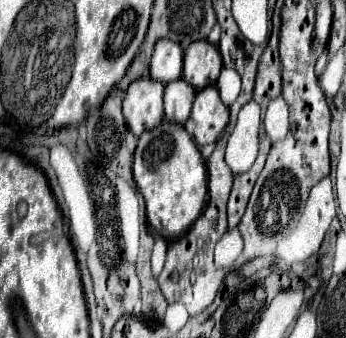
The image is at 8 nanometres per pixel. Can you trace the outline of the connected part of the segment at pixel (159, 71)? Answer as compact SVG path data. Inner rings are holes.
M160 39L154 45L150 61L150 77L162 83L176 81L182 77L182 47L176 41Z

